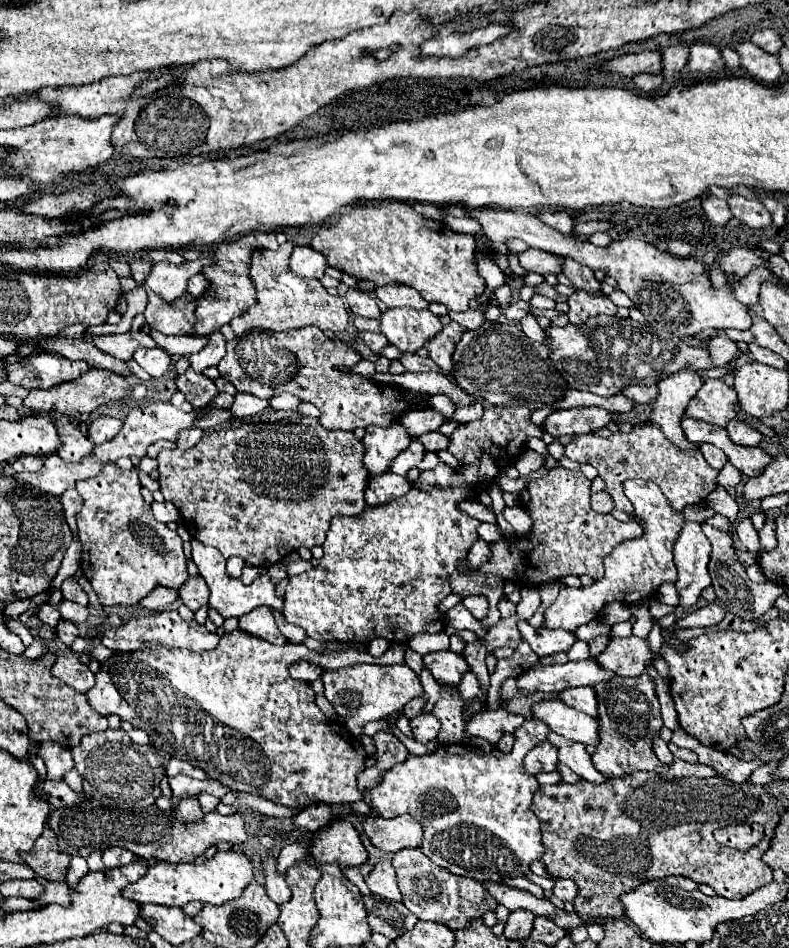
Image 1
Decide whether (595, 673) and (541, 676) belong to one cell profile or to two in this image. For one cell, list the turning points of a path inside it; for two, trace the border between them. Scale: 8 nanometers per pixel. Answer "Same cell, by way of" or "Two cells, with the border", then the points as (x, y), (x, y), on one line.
Same cell, by way of (568, 667)

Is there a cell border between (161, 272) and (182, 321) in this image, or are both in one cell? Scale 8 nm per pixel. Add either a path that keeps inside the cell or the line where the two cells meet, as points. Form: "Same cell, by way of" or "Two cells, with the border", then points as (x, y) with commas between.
Two cells, with the border (145, 284), (149, 287), (149, 290), (154, 291), (156, 295), (159, 295), (168, 303), (175, 302), (176, 299), (179, 299), (186, 292)

